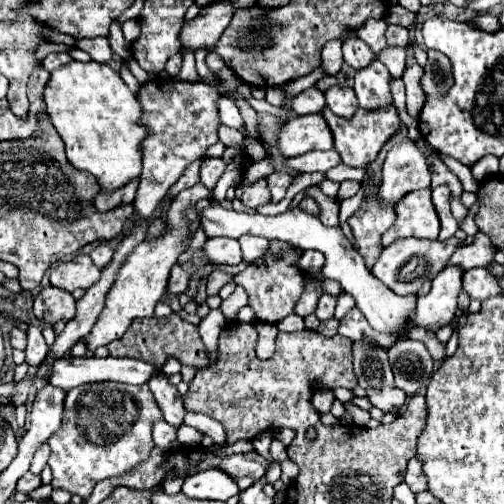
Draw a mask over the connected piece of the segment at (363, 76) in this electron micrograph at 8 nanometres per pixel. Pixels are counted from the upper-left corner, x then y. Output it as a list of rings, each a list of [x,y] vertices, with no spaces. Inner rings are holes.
[[[374,61],[366,69],[358,69],[356,71],[356,97],[360,101],[360,107],[364,107],[364,109],[380,109],[380,107],[390,105],[392,95],[390,95],[388,83],[390,83],[390,73],[388,73],[386,65],[380,63],[380,61]]]

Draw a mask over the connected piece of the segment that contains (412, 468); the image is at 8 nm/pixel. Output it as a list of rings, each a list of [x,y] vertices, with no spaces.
[[[412,457],[412,461],[408,463],[408,471],[406,471],[406,479],[404,481],[412,489],[412,493],[420,493],[420,491],[428,489],[426,477],[422,473],[422,463],[416,457]]]

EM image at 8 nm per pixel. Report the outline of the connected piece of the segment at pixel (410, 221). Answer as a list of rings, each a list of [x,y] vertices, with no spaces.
[[[418,189],[406,193],[396,205],[396,221],[392,229],[382,235],[382,245],[388,247],[396,239],[404,237],[424,237],[436,239],[440,233],[440,221],[434,213],[434,203],[430,199],[430,189]]]

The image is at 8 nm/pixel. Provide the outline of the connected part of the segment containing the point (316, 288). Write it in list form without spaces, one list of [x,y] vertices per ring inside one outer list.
[[[308,273],[306,289],[304,289],[304,293],[300,295],[300,299],[296,303],[294,313],[300,315],[300,317],[306,317],[306,315],[314,313],[320,295],[322,295],[322,275],[320,273]]]

